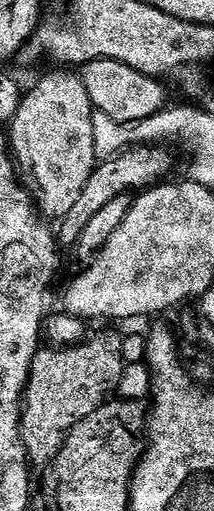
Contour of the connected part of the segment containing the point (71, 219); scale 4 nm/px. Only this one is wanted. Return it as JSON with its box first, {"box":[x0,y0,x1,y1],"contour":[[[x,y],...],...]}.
{"box":[58,146,172,249],"contour":[[[137,146],[111,156],[109,160],[101,160],[96,165],[94,174],[90,174],[90,182],[82,189],[78,203],[71,208],[58,224],[58,244],[61,249],[75,249],[82,238],[82,230],[96,217],[98,210],[103,210],[114,198],[139,194],[147,189],[155,188],[157,184],[167,181],[172,172],[172,156],[164,146]]]}

